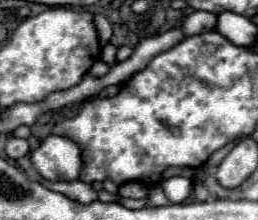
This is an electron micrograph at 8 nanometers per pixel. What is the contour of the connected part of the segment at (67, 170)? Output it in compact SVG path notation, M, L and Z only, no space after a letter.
M49 135L31 151L31 163L47 181L75 181L83 169L81 147L61 135Z

